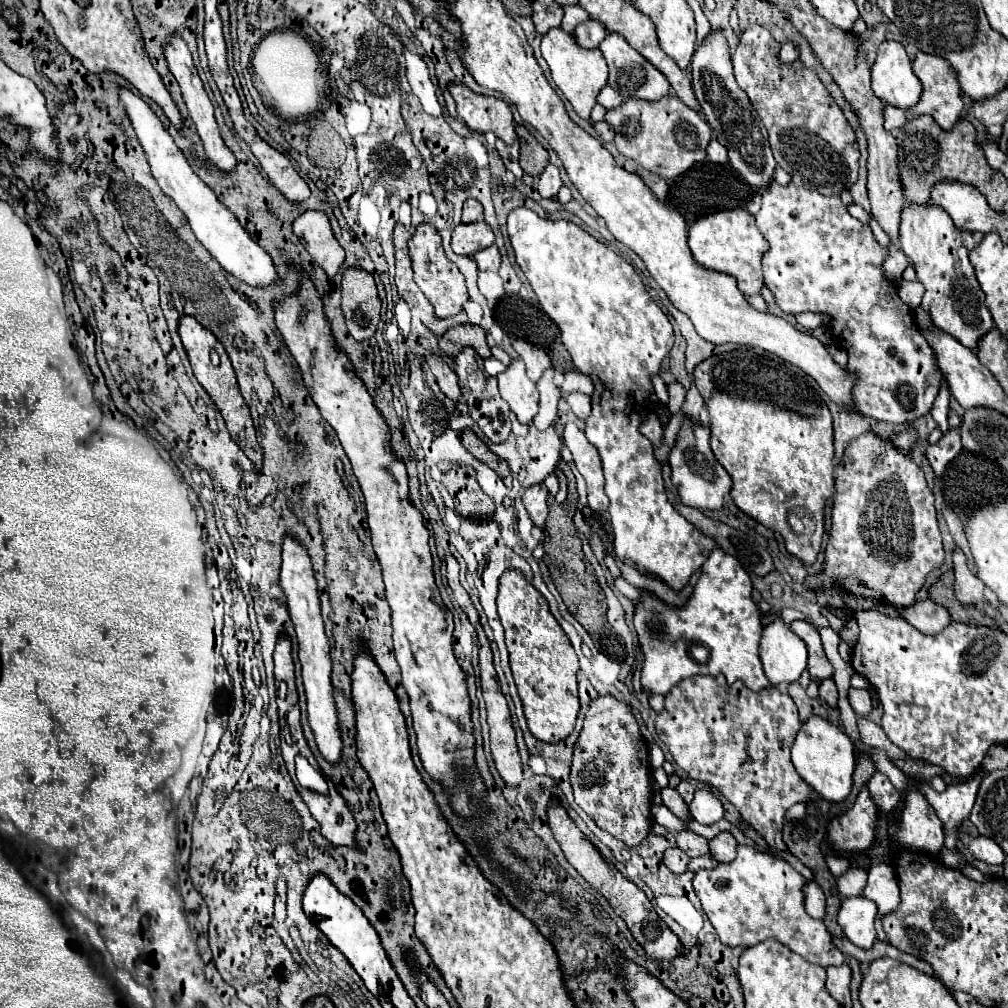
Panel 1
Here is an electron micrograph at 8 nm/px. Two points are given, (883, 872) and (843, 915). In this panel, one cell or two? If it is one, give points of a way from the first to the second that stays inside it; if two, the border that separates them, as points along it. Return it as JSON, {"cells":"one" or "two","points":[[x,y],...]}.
{"cells":"two","points":[[862,895],[865,896],[868,900],[872,900],[873,903],[876,903],[877,914],[875,917],[875,930],[877,934],[877,940]]}

